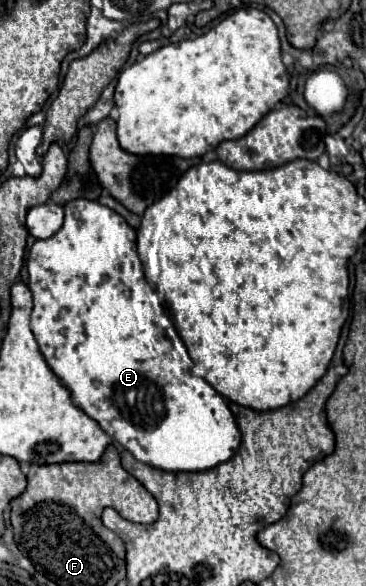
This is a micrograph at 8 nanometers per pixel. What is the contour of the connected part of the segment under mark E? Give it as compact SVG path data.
M71 200L67 204L63 204L63 212L65 212L65 222L61 226L61 230L57 234L53 234L47 240L37 240L31 250L29 250L29 260L27 260L27 270L29 270L29 280L27 286L33 294L33 314L31 314L31 330L35 334L35 340L41 348L41 354L45 356L47 364L51 366L51 370L59 376L59 380L69 388L73 402L87 412L87 416L91 416L93 420L99 422L99 426L111 436L115 438L123 448L127 448L137 460L159 468L159 470L169 470L169 472L199 472L199 470L209 470L215 468L217 464L229 460L241 442L241 432L237 428L235 422L235 414L231 410L229 404L235 404L227 398L223 398L219 392L215 392L215 388L205 380L207 370L201 364L193 364L185 344L181 342L177 330L171 320L171 316L167 314L163 302L159 300L157 292L152 286L147 284L145 274L143 274L143 266L141 260L137 256L137 244L135 244L135 230L125 222L123 216L119 216L115 210L93 202L93 200Z

